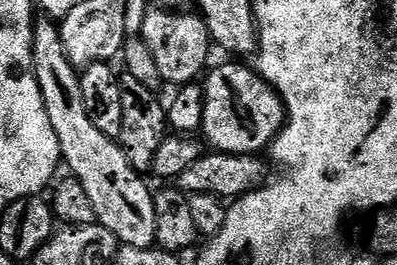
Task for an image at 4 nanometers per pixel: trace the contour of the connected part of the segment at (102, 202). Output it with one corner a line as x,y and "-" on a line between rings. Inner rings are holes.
45,16
34,23
34,75
38,77
40,92
44,96
44,108
48,112
48,120
52,120
52,128
56,128
56,140
60,140
62,162
70,165
69,173
84,184
88,196
92,200
92,208
96,208
97,224
118,237
122,246
132,248
148,248
158,241
156,234
155,191
146,187
147,179
132,168
128,156
122,151
115,139
104,136
96,124
88,116
88,107
84,105
84,88
80,88
80,74
68,60
68,52
64,52
62,32
57,21

